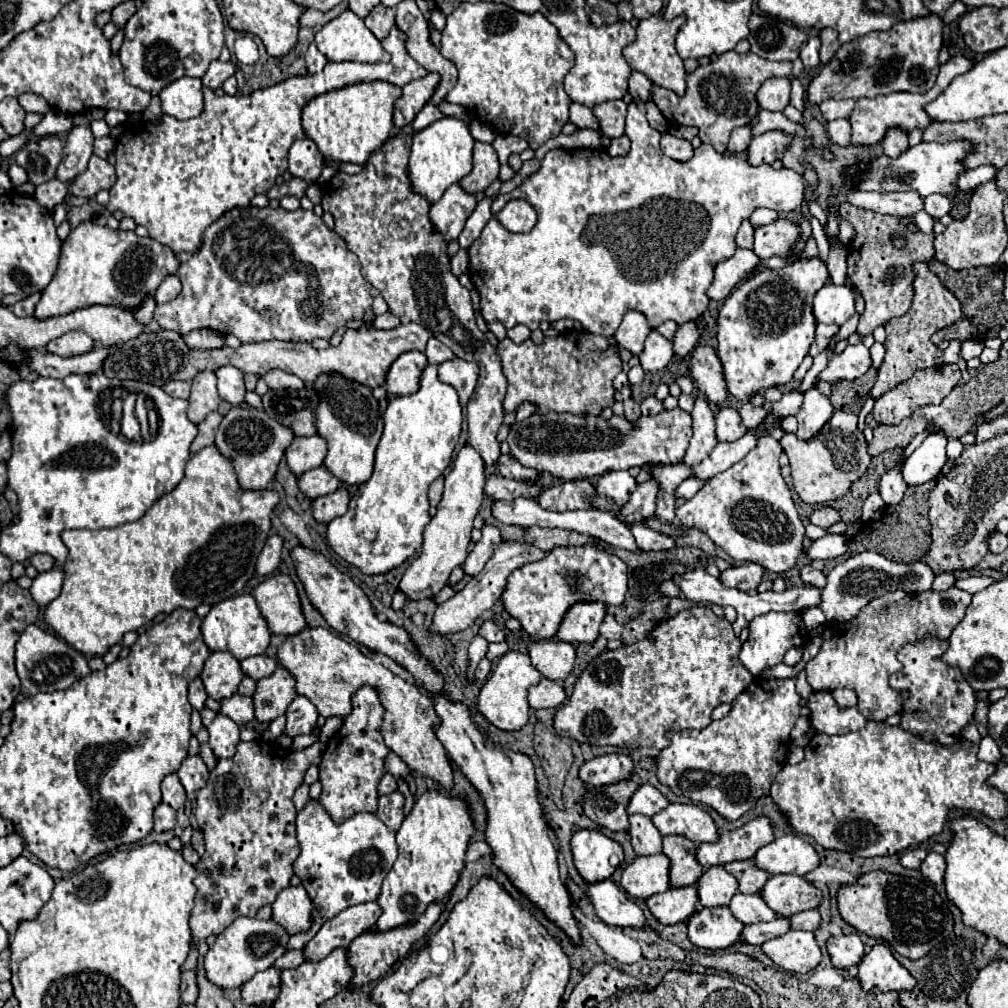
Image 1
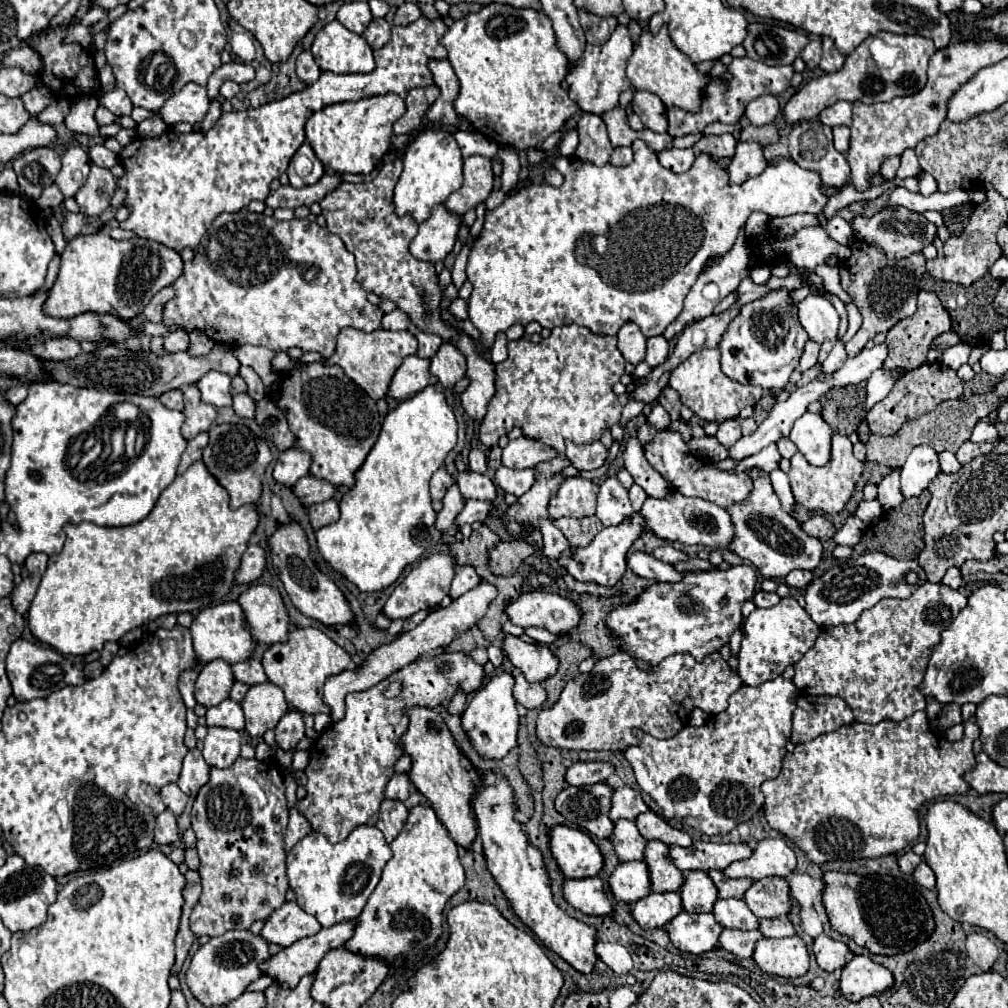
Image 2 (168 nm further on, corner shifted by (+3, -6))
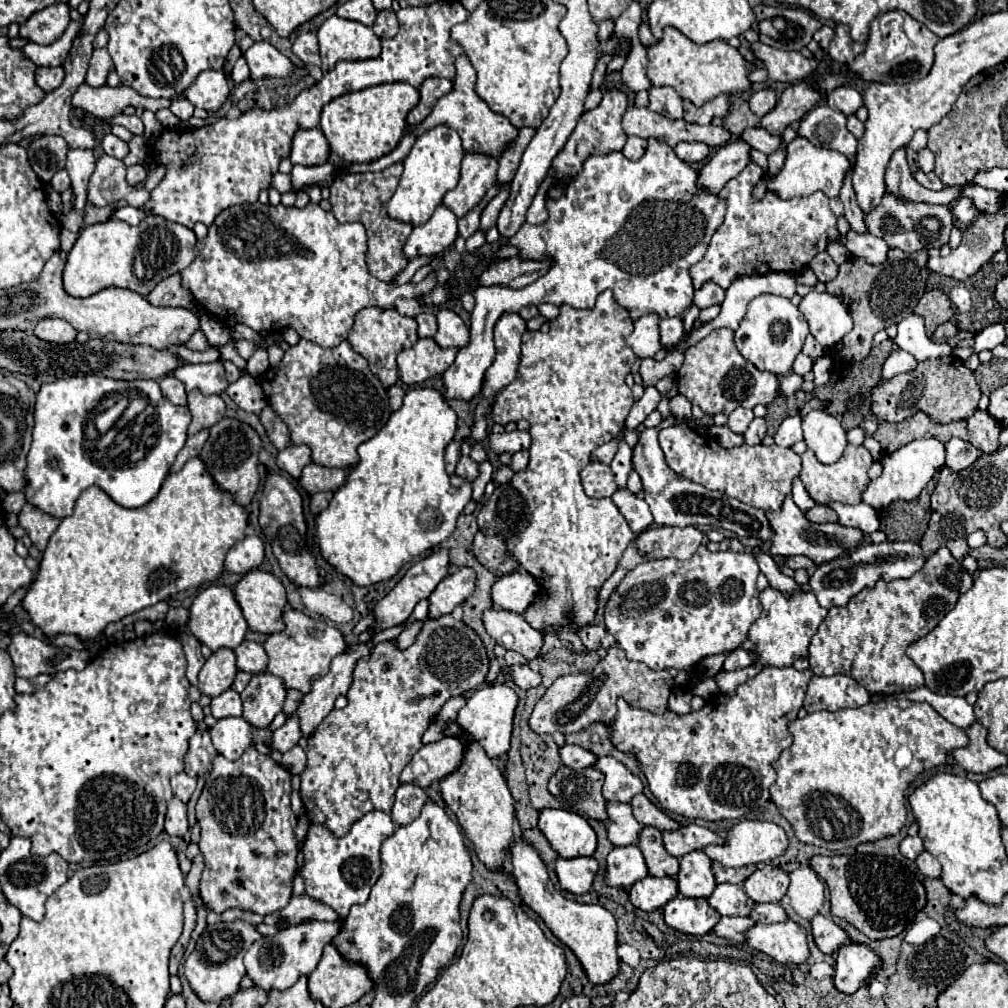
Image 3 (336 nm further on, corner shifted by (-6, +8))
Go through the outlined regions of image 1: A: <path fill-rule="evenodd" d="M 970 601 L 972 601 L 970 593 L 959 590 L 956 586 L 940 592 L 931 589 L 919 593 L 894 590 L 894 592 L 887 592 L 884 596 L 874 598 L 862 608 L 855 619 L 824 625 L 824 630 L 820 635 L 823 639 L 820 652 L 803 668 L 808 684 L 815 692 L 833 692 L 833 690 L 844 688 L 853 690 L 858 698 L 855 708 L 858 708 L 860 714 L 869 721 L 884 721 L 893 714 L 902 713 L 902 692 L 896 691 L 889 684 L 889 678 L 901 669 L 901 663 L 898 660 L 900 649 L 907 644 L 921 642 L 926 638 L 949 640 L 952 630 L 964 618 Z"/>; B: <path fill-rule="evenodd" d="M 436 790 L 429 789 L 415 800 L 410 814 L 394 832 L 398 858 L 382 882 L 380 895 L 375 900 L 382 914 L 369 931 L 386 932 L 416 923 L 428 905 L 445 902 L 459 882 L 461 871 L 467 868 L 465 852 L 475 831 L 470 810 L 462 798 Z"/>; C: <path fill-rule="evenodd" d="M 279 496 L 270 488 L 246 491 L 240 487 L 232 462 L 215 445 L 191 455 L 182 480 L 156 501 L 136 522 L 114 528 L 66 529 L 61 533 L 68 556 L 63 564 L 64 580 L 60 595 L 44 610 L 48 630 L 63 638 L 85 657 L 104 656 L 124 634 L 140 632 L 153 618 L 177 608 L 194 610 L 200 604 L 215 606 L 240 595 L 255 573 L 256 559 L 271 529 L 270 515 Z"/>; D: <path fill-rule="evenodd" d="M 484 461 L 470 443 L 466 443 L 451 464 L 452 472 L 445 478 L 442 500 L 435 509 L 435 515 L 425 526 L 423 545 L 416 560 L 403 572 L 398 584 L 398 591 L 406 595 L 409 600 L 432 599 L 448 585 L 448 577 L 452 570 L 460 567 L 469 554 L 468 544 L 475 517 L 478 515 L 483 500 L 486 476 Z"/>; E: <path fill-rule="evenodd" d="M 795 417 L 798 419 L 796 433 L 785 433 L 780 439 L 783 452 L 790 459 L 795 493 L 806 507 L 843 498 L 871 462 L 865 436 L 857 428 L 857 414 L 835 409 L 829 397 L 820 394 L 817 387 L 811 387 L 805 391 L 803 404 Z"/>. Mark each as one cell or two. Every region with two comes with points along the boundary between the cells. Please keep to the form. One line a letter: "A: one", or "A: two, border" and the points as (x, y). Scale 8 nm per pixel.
A: one
B: one
C: one
D: one
E: two, border (835, 409), (819, 432), (809, 440), (800, 439), (796, 433)

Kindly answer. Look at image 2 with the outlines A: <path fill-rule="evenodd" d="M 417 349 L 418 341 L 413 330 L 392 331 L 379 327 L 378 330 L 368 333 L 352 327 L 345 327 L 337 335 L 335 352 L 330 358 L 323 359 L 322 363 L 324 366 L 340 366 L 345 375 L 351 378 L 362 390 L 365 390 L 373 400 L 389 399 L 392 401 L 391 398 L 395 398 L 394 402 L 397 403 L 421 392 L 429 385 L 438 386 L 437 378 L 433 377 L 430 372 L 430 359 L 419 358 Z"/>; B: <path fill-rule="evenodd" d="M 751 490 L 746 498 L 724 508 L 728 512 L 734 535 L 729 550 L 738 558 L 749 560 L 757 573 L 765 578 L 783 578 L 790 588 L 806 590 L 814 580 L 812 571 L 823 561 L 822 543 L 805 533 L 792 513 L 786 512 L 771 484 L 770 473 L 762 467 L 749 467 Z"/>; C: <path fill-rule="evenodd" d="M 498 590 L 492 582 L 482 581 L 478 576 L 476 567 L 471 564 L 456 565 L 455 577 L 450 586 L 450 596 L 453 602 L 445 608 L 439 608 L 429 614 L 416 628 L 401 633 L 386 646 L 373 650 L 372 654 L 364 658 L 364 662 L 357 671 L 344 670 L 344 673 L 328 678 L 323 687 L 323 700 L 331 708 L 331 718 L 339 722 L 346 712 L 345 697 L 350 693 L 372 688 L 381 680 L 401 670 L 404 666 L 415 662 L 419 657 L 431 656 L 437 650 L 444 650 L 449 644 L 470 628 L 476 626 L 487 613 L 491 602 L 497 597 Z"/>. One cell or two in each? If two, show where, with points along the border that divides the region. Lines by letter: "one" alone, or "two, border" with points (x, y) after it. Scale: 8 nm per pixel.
A: two, border (416, 355), (408, 355), (396, 368), (388, 384), (385, 394), (387, 398)
B: two, border (811, 571), (800, 568), (793, 569), (784, 579)
C: two, border (481, 582), (467, 591), (453, 599)

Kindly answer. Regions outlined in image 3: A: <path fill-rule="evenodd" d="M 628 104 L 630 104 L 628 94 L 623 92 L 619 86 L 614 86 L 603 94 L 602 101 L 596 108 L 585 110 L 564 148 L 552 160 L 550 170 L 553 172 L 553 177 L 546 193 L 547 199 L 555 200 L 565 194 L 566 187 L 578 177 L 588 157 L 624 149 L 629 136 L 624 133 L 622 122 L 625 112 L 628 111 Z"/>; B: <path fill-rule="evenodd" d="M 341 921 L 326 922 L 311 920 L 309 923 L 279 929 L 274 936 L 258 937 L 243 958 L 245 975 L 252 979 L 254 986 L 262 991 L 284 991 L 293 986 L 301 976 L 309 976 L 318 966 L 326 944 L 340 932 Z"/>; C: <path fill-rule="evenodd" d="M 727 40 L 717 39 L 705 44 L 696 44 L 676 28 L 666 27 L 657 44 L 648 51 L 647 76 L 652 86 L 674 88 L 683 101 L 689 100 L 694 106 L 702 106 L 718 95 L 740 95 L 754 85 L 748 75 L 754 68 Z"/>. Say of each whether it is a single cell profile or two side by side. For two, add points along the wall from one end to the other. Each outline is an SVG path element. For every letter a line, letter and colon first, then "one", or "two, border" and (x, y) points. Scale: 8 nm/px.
A: one
B: one
C: one

